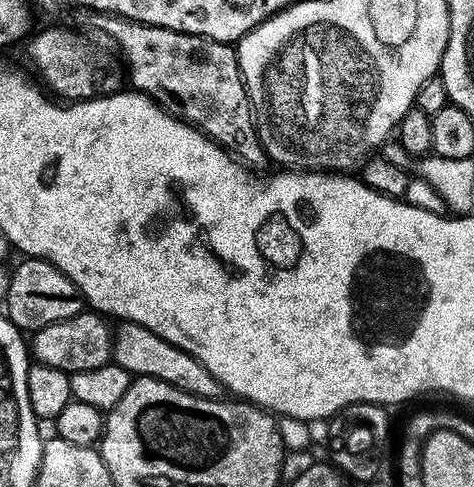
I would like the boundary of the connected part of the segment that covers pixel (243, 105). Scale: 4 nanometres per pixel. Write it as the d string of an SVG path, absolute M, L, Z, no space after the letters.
M124 18L119 36L121 40L116 47L124 59L135 58L135 79L131 84L136 91L152 97L177 119L198 127L236 155L247 168L259 174L270 169L271 158L259 145L251 94L243 81L232 45Z

